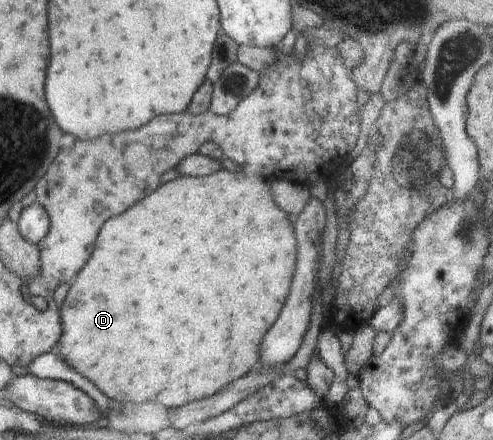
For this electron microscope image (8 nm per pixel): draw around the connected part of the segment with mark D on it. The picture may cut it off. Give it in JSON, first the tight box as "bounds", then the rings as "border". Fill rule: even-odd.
{"bounds":[56,169,295,408],"border":[[[221,169],[215,175],[208,176],[181,175],[177,180],[160,184],[159,188],[139,200],[127,212],[108,219],[99,230],[89,261],[77,274],[76,279],[70,282],[71,288],[61,304],[62,336],[56,345],[59,351],[58,356],[65,360],[75,373],[89,380],[111,401],[135,405],[152,403],[167,408],[179,407],[212,396],[227,384],[245,377],[259,367],[258,349],[261,340],[277,321],[285,305],[292,282],[291,264],[295,270],[295,234],[291,232],[291,224],[287,222],[285,214],[279,210],[277,204],[274,204],[274,198],[267,186],[269,184],[263,182],[261,178],[247,176],[240,170],[229,172]],[[207,238],[211,238],[209,242],[215,242],[215,246],[221,248],[223,256],[207,254]],[[135,328],[143,330],[141,334],[143,346],[135,346]]]}

